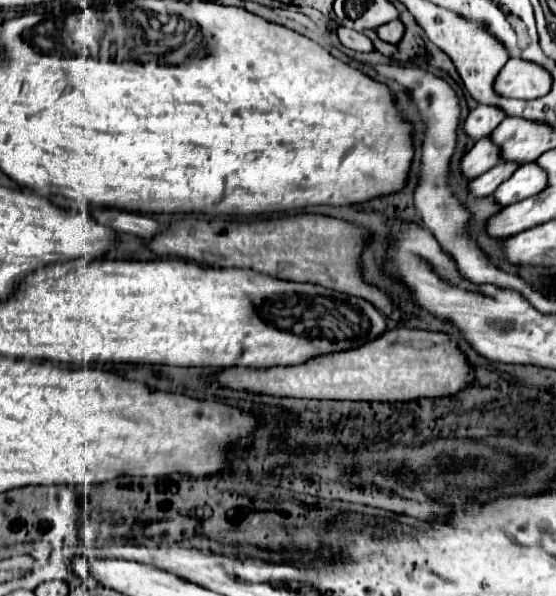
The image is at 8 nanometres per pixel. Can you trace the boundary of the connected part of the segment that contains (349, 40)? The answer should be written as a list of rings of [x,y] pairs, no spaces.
[[[338,27],[338,37],[340,37],[340,43],[352,51],[360,51],[360,53],[370,53],[374,51],[370,39],[358,31],[352,31],[348,27]]]

